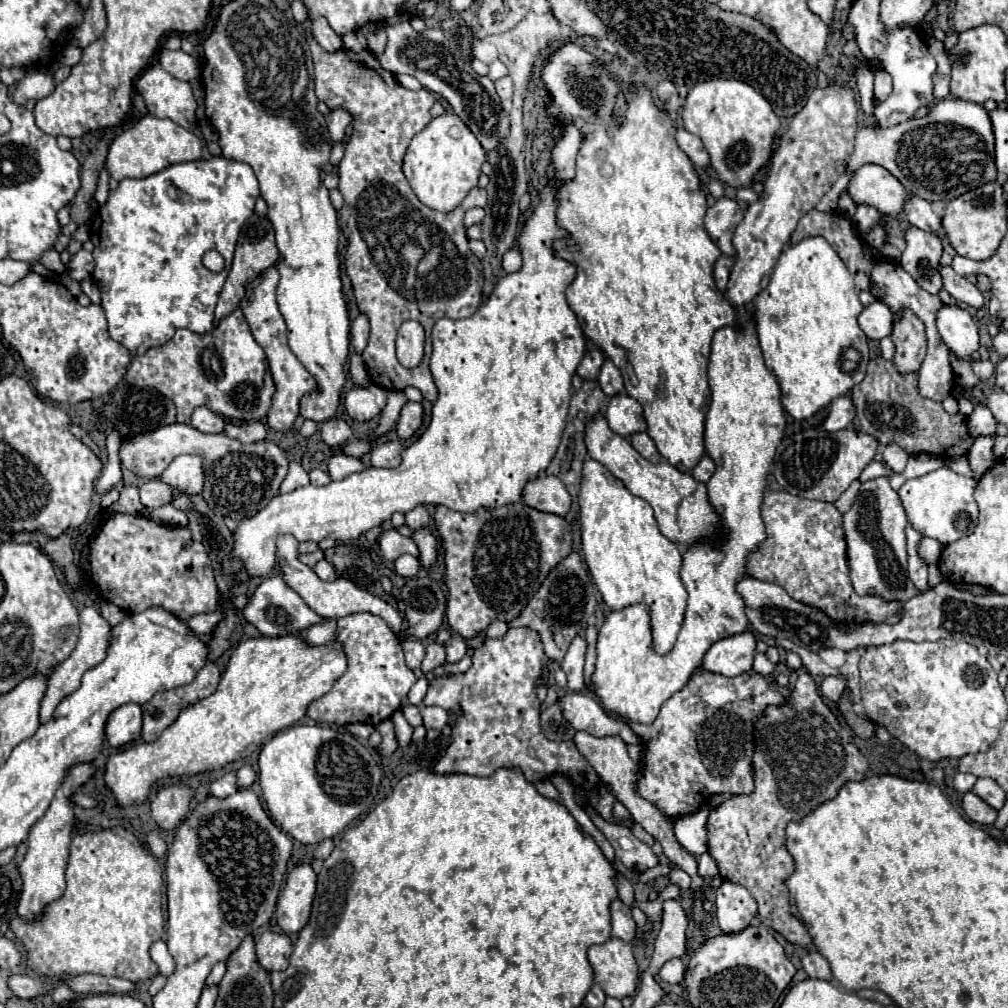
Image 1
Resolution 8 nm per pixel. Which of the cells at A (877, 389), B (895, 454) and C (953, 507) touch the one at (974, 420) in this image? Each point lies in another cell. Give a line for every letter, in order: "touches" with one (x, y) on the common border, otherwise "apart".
A: touches (968, 428)
B: apart
C: apart

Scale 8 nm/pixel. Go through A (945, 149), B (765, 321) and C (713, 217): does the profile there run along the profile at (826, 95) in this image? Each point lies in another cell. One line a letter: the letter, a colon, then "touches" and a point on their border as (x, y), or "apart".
A: touches (852, 149)
B: touches (770, 275)
C: touches (733, 234)

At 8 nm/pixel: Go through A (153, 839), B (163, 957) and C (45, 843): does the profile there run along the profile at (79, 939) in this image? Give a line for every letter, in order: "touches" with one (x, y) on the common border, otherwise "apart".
A: touches (148, 850)
B: touches (151, 957)
C: touches (63, 891)

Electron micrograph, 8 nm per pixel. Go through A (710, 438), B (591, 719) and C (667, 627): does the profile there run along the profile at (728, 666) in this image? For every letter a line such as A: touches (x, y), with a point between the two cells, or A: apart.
A: touches (718, 640)
B: apart
C: apart

